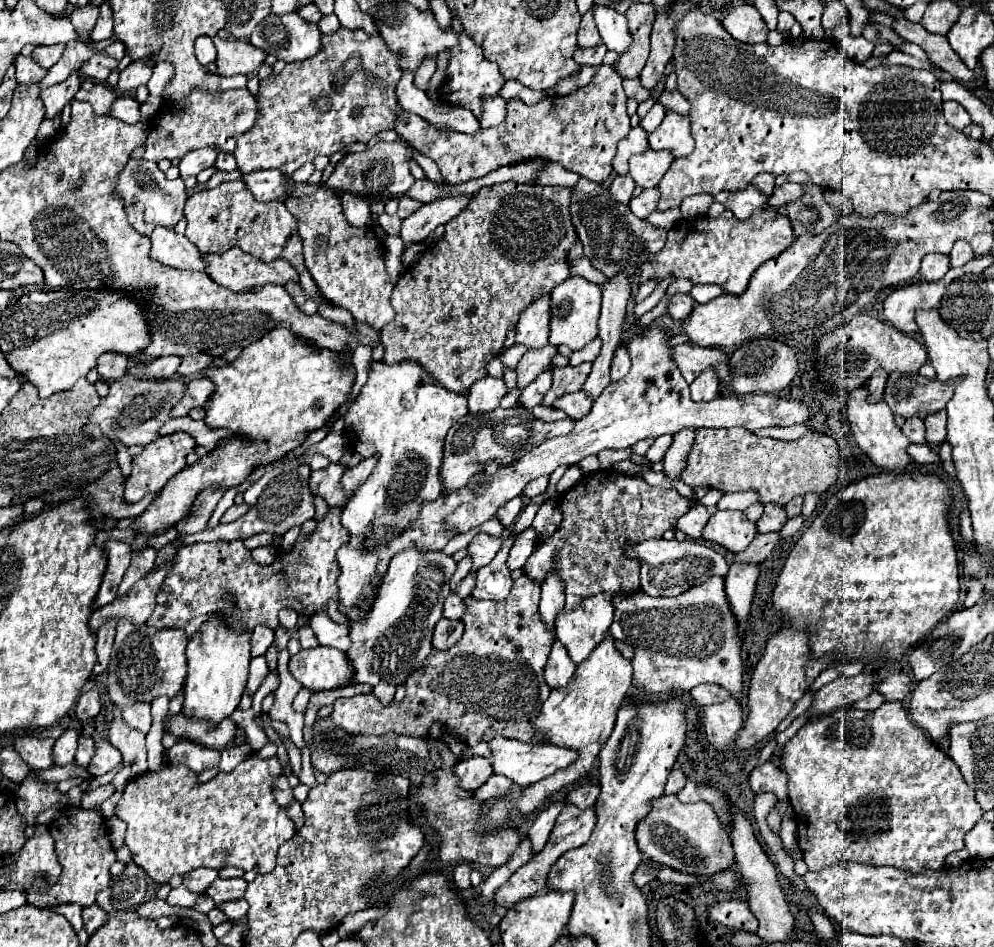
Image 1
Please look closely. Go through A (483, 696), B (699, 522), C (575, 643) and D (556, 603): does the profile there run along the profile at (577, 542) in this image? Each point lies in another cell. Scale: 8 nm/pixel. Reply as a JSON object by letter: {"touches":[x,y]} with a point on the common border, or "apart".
{"A":{"touches":[532,579]},"B":{"touches":[681,516]},"C":{"touches":[588,597]},"D":{"touches":[560,586]}}

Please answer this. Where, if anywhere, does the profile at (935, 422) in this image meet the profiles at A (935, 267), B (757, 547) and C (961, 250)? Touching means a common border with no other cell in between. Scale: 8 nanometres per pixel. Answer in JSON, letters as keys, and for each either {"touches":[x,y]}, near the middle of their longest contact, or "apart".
{"A":"apart","B":"apart","C":"apart"}

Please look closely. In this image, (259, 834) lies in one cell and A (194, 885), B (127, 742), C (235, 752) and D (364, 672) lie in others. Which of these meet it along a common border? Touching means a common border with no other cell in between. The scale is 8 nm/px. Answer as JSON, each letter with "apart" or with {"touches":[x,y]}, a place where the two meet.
{"A":{"touches":[201,867]},"B":{"touches":[140,775]},"C":{"touches":[236,765]},"D":"apart"}

